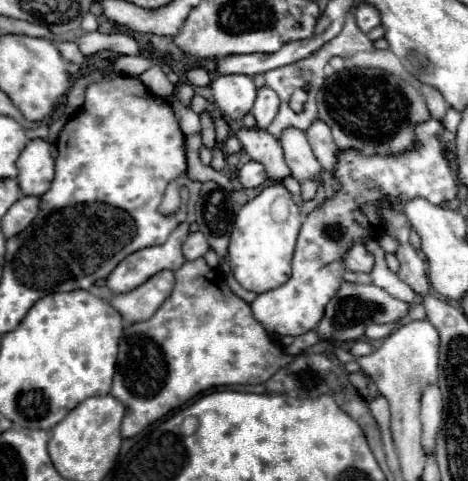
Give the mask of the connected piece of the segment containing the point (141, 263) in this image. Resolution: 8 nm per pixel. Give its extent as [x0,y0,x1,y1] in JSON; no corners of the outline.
[105,221,189,293]

